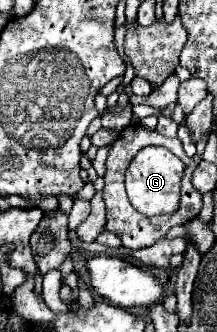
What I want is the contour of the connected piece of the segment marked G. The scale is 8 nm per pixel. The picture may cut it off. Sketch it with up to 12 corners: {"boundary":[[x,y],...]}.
{"boundary":[[168,148],[140,150],[126,192],[142,214],[172,214],[184,162]]}

